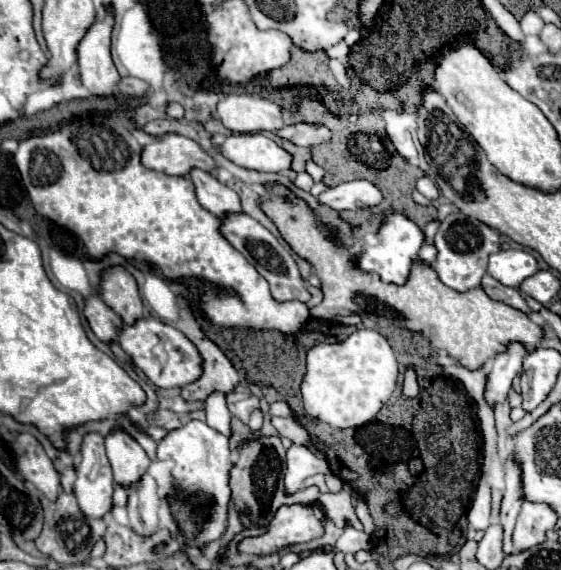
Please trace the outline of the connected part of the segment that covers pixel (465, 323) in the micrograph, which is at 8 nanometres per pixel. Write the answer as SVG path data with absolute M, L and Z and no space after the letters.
M267 183L267 197L261 197L259 205L263 213L277 225L289 247L301 259L311 263L315 275L323 283L323 303L311 309L313 317L329 321L335 315L357 313L373 319L381 327L407 327L423 333L435 351L447 349L449 355L459 359L459 363L469 369L481 367L485 361L505 351L507 343L511 341L521 341L523 345L533 347L543 337L541 327L537 327L525 313L489 299L481 287L465 293L445 287L441 279L437 279L435 269L421 259L413 263L413 271L403 285L383 283L377 279L377 275L361 271L357 263L353 263L353 253L349 247L345 247L339 239L329 237L325 225L317 219L317 213L297 197L295 187Z

